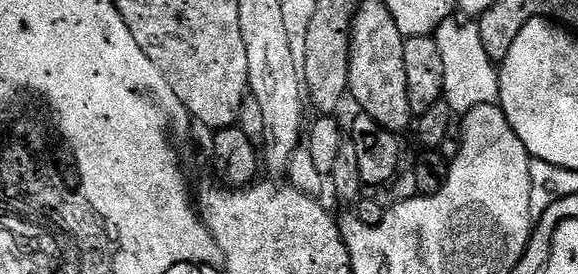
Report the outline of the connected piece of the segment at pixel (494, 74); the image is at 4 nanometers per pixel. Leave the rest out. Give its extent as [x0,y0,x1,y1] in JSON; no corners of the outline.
[432,17,500,117]

